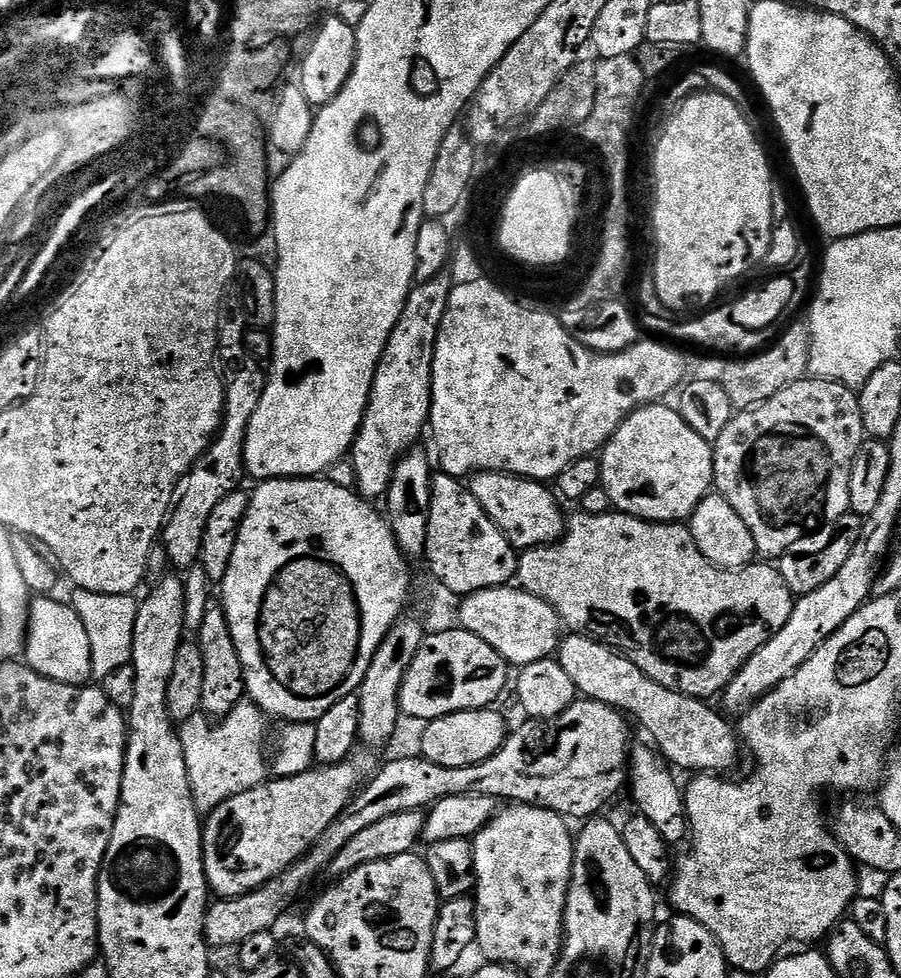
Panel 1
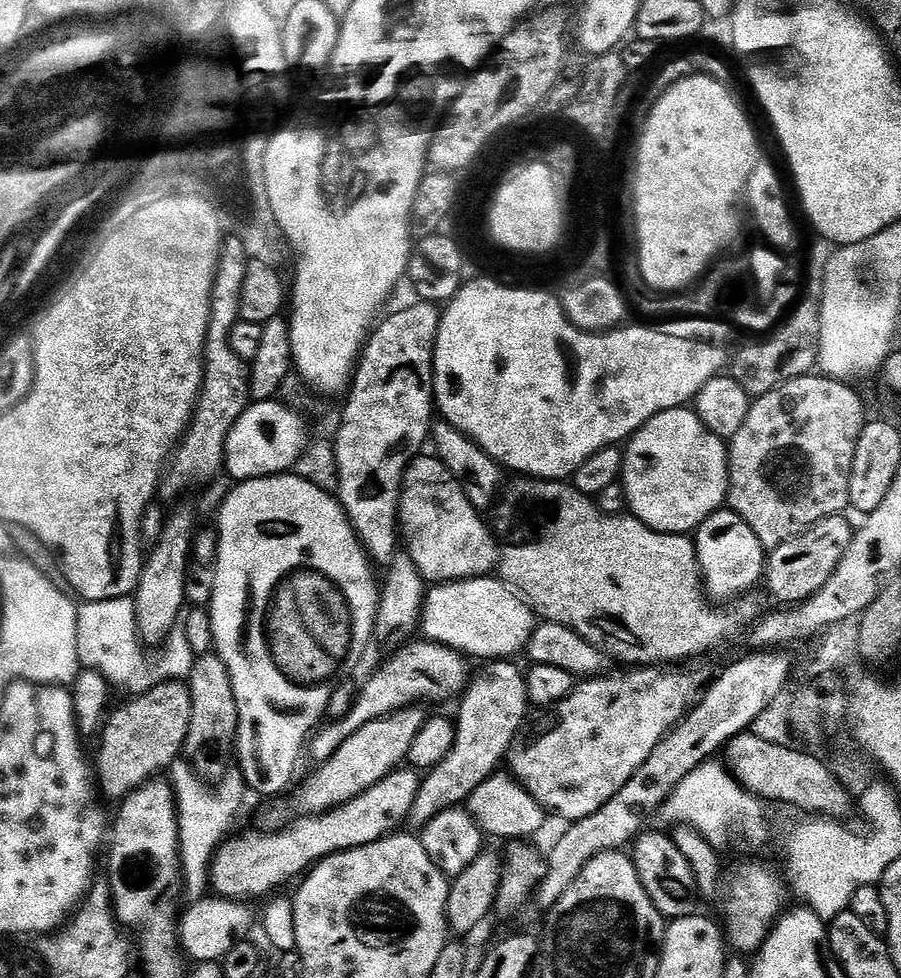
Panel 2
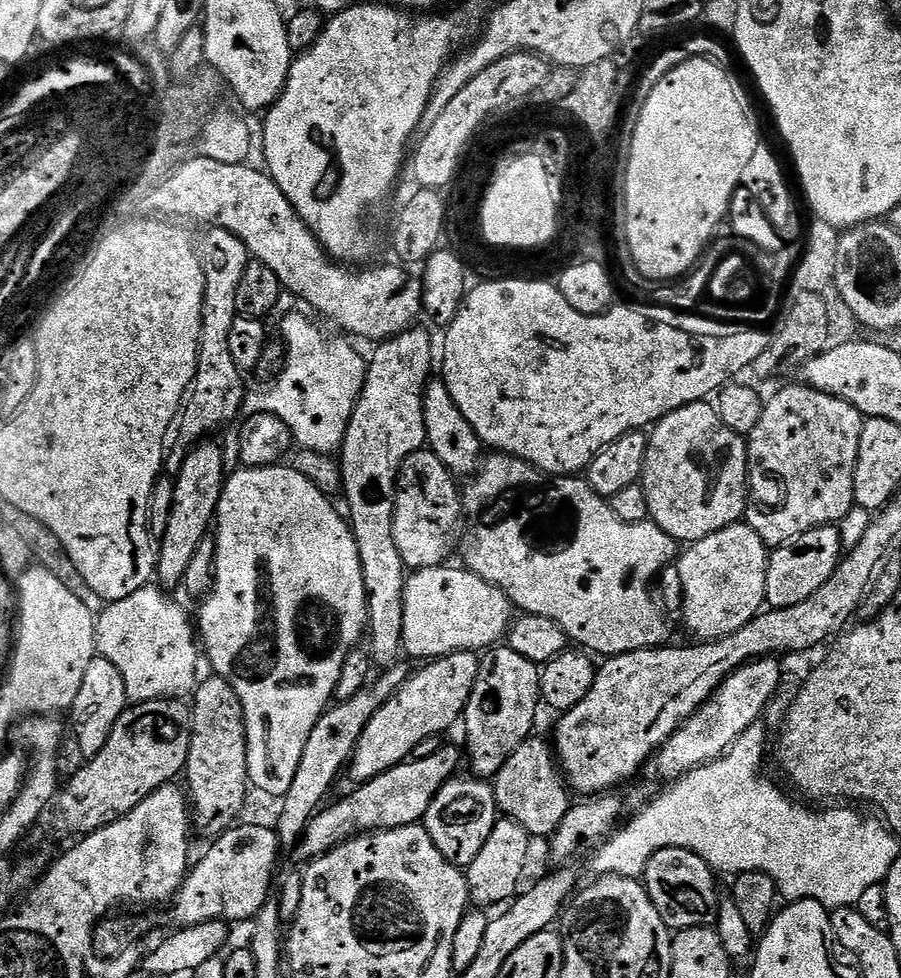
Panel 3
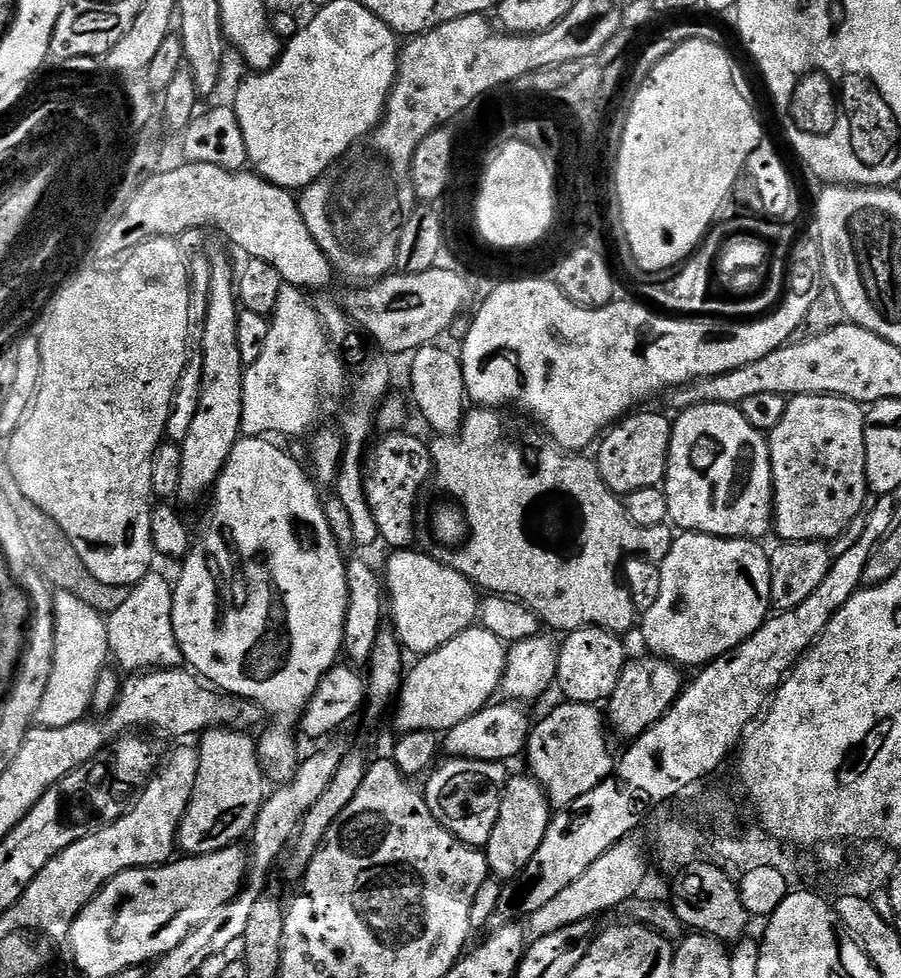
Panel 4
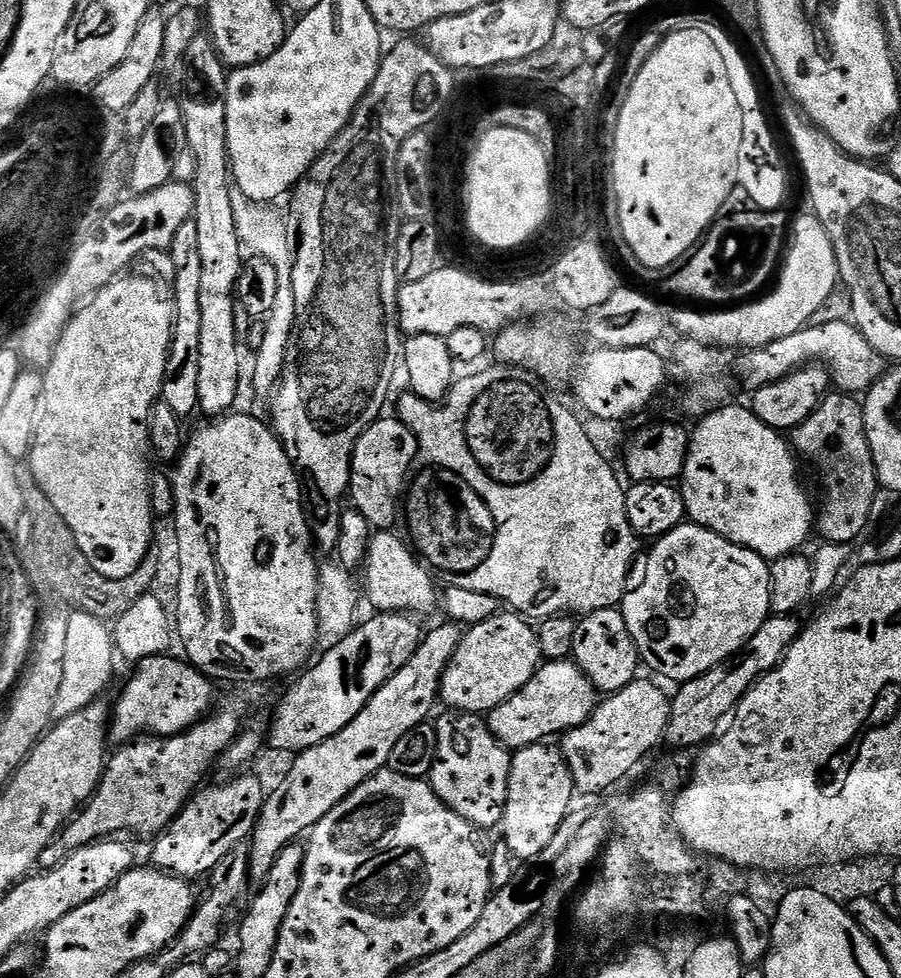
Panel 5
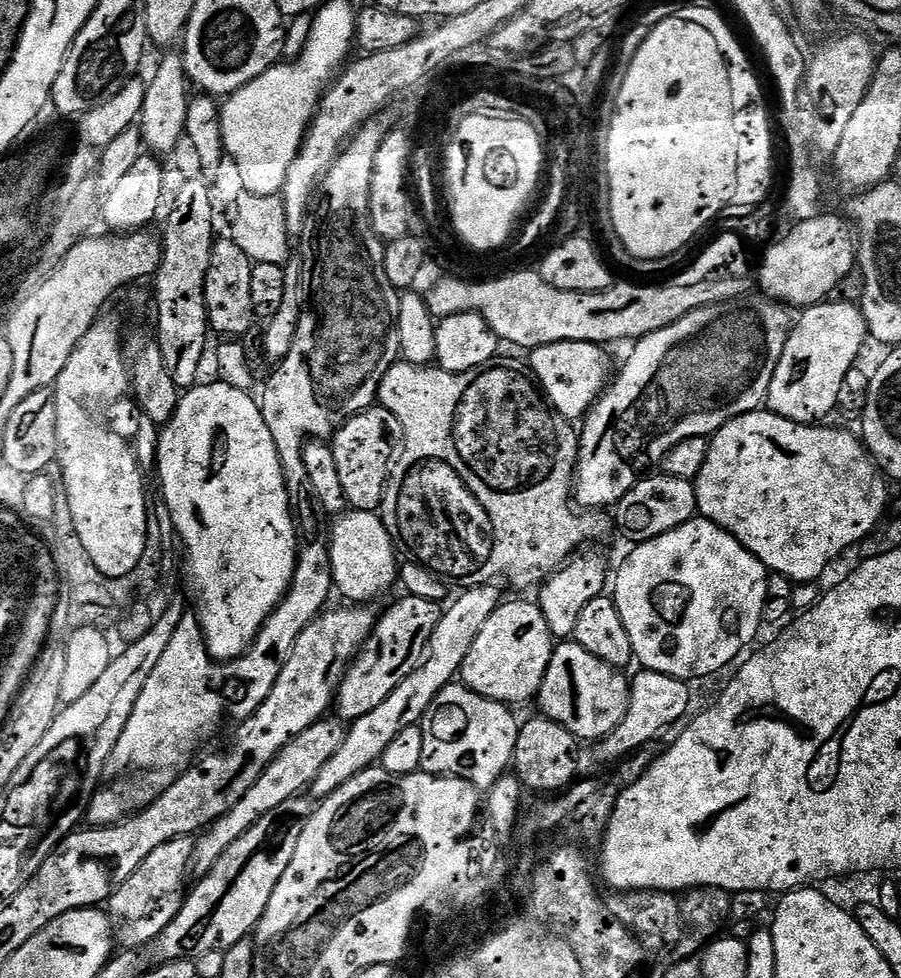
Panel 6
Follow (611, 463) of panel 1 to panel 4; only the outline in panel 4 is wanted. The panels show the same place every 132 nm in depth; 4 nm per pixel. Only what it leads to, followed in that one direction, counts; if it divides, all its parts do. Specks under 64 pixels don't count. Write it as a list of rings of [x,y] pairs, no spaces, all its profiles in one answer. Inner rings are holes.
[[[699,404],[683,409],[677,416],[680,417],[672,420],[668,465],[662,485],[669,521],[684,532],[700,532],[704,536],[722,536],[730,540],[763,541],[763,536],[773,531],[772,467],[765,433],[750,426],[735,404]]]

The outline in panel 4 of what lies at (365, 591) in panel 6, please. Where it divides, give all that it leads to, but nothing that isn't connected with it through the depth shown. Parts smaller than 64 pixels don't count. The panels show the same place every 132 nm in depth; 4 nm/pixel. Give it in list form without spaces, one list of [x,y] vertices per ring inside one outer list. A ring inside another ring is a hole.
[[[396,550],[391,553],[392,557],[388,560],[388,578],[386,576],[386,596],[390,601],[390,612],[392,608],[391,627],[396,637],[409,653],[416,652],[417,657],[422,657],[446,646],[446,642],[450,642],[455,636],[477,623],[478,592],[472,581],[458,574],[453,568],[438,563],[423,550],[412,551]]]

